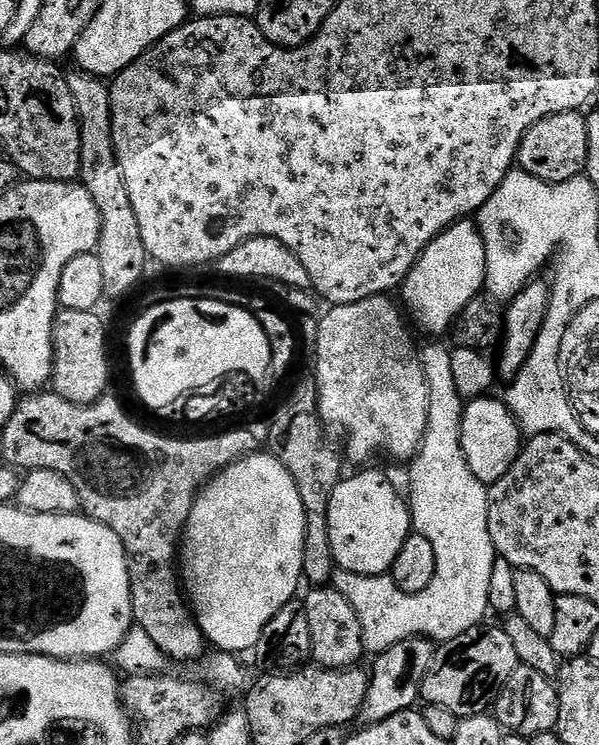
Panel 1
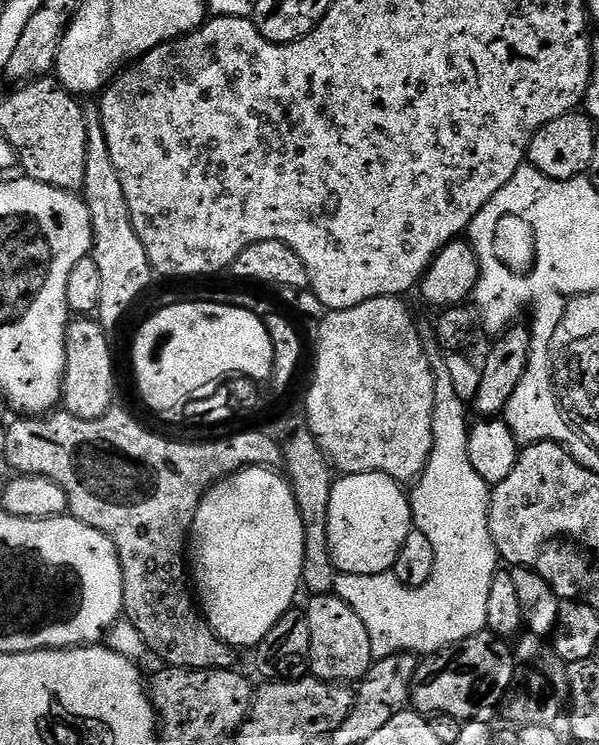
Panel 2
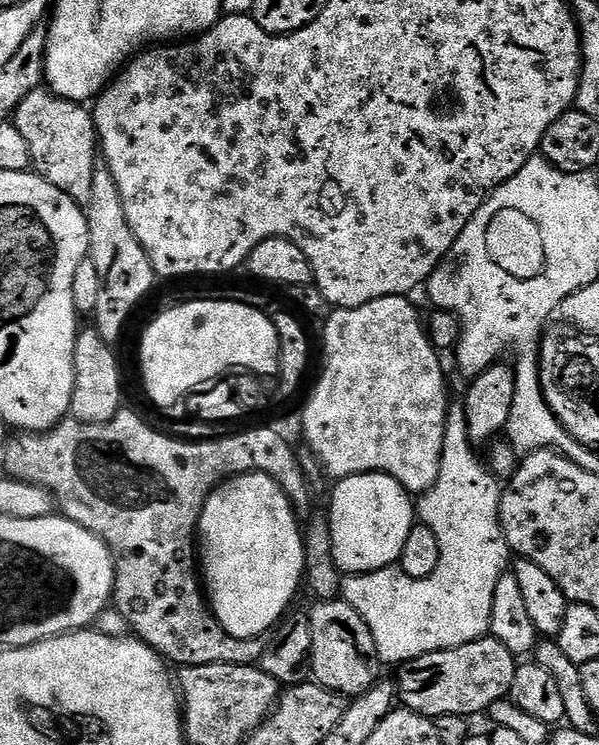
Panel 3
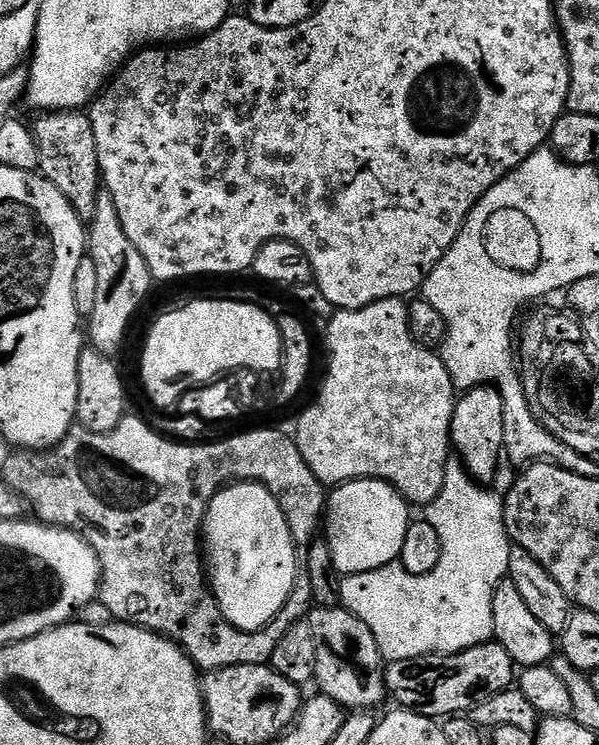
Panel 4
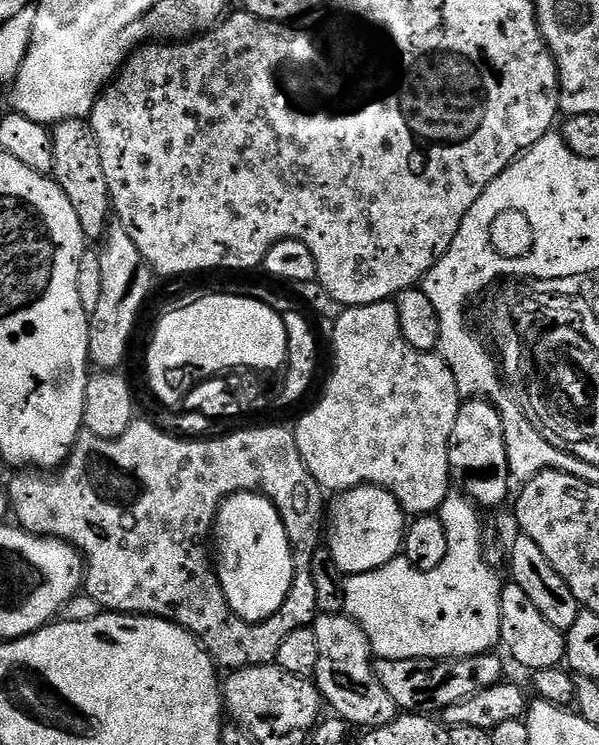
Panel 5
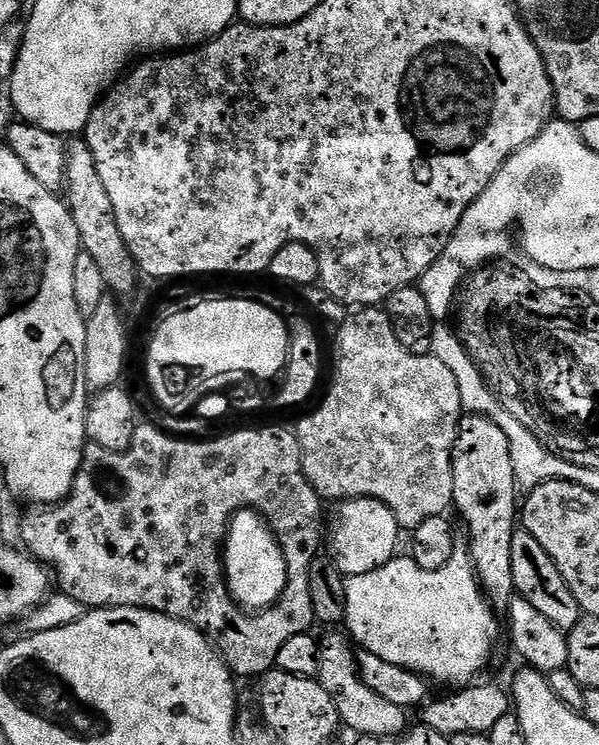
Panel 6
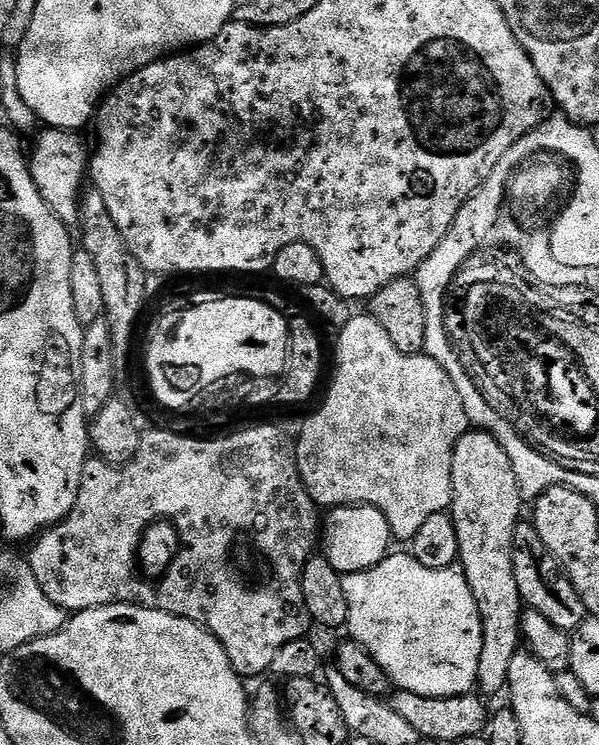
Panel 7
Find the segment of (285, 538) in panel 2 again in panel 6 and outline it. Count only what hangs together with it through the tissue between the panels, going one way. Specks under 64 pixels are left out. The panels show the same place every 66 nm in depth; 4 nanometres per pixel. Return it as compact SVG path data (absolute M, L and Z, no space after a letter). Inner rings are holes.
M241 510L229 519L228 535L224 537L222 549L224 557L224 577L228 579L228 589L233 600L245 610L269 608L276 603L286 584L286 562L281 548L277 545L268 521L255 510Z

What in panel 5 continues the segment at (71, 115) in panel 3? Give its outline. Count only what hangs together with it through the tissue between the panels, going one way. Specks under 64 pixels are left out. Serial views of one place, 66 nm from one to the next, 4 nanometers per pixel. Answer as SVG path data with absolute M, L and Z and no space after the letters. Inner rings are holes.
M64 120L61 124L51 129L52 141L52 170L56 185L70 198L70 206L74 206L74 214L78 214L78 222L84 231L85 241L99 241L105 235L110 224L110 213L112 212L112 199L108 197L106 176L102 174L102 162L96 149L96 140L92 137L91 127L84 120Z

